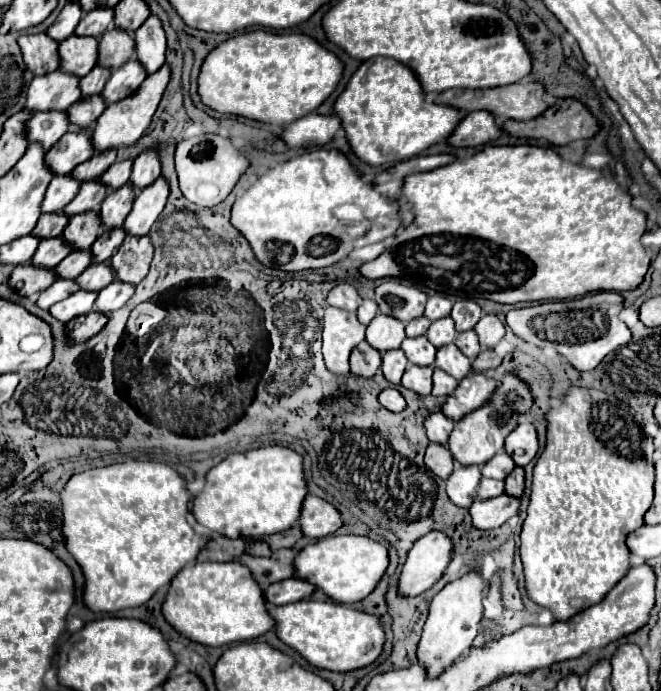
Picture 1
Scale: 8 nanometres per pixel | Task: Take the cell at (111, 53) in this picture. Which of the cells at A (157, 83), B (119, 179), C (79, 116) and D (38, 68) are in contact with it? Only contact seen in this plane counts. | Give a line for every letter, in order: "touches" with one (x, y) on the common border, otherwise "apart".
A: apart
B: apart
C: apart
D: apart

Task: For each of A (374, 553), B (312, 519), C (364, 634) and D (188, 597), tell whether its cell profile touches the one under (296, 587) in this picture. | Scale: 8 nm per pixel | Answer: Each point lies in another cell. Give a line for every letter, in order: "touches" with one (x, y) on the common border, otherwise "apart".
A: touches (306, 581)
B: apart
C: touches (288, 603)
D: touches (264, 598)

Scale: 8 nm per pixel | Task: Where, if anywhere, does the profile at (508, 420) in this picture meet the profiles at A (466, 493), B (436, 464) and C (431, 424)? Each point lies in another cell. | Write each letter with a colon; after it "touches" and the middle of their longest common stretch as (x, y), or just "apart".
A: touches (468, 465)
B: touches (451, 454)
C: touches (449, 435)

